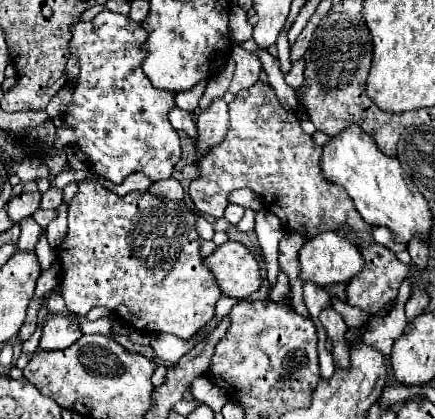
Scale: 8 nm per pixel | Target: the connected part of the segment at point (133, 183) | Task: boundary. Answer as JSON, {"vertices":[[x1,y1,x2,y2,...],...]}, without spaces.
{"vertices":[[89,172,87,180,93,180,93,182,99,182,101,186,105,186,107,190,115,192,115,194,129,194,129,192,144,192,149,188,151,180,145,176,145,174,131,174,127,176,121,184,113,184,111,180,107,180,105,176,99,176,95,172]]}

